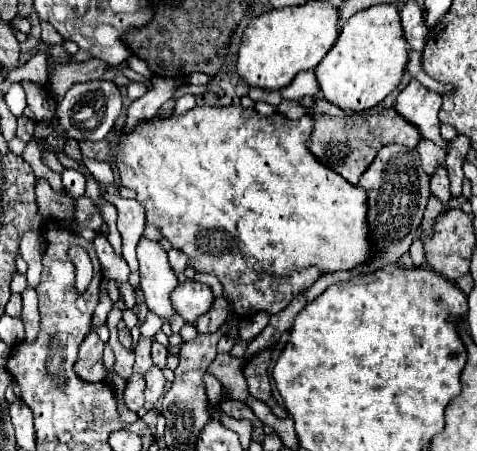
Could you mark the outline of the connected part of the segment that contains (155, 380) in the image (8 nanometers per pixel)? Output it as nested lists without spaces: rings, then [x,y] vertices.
[[[153,368],[151,372],[147,372],[145,376],[145,382],[147,382],[147,390],[145,390],[145,400],[155,406],[159,402],[159,398],[163,396],[163,390],[165,390],[165,376],[161,372],[161,368]]]

